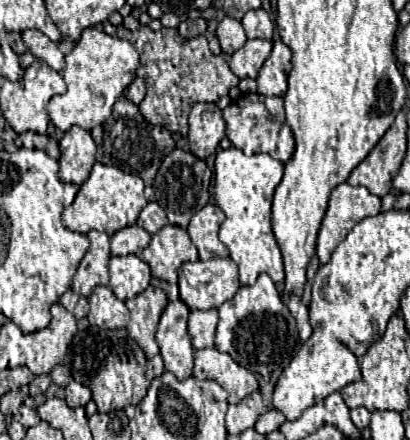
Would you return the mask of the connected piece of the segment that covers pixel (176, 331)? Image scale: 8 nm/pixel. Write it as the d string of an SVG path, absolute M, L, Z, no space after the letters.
M181 300L169 302L157 328L157 344L165 370L173 372L177 380L185 380L193 372L193 346L187 334L187 318L189 308Z

